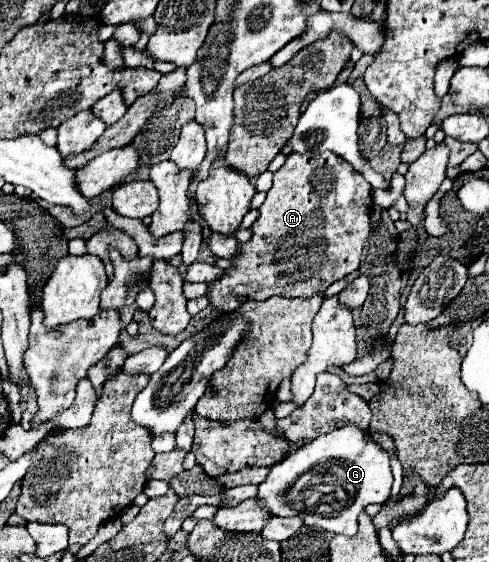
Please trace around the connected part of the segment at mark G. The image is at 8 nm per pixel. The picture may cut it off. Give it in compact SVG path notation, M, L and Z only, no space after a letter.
M344 426L314 438L312 442L300 446L296 452L290 452L282 462L270 466L270 472L262 484L258 484L256 500L264 502L262 508L272 516L300 516L306 526L316 526L332 534L354 536L358 530L358 514L368 504L384 504L392 490L392 470L390 456L380 444L376 444L368 432L362 432L354 426Z

